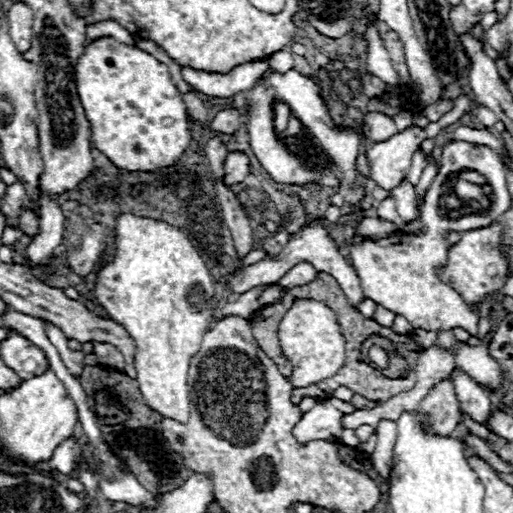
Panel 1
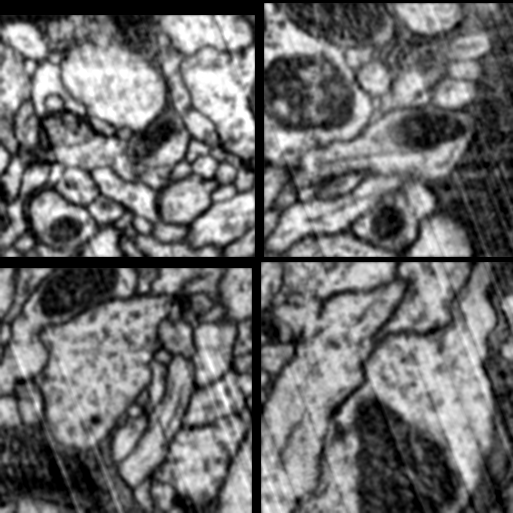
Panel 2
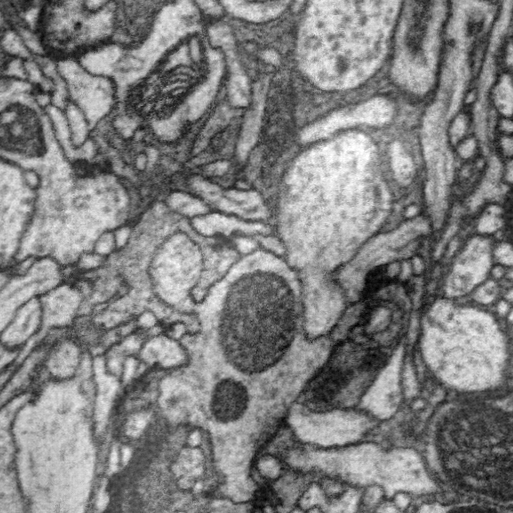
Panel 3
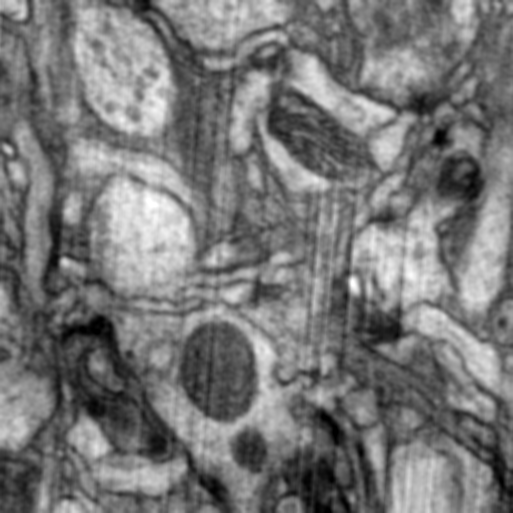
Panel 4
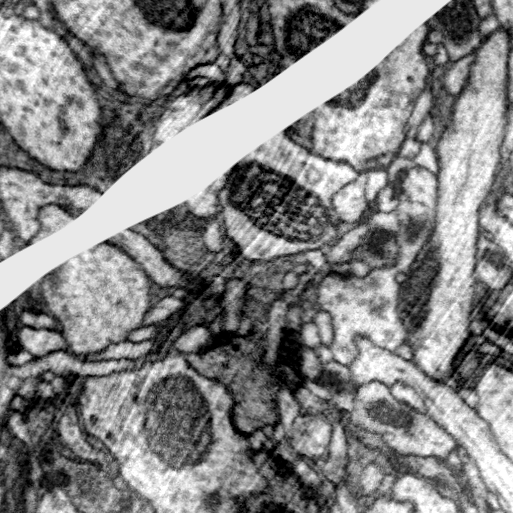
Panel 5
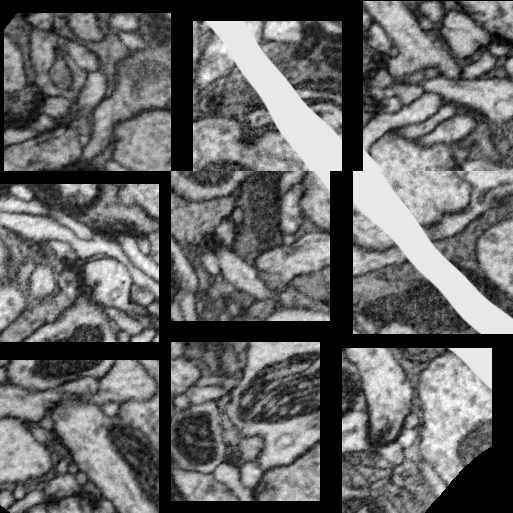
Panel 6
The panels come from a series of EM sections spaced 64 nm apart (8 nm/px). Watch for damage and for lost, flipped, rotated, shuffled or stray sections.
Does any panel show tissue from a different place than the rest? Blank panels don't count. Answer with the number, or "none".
2

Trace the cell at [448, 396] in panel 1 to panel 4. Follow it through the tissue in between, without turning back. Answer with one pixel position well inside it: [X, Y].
[410, 419]

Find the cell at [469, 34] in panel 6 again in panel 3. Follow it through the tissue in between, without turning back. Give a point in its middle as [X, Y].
[472, 266]

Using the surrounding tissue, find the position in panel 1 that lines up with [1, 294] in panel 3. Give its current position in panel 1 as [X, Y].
[487, 356]

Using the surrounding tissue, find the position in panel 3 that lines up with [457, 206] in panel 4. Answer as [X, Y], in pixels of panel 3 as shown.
[19, 157]

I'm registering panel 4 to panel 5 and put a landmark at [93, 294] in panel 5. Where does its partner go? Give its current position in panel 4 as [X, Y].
[137, 232]

